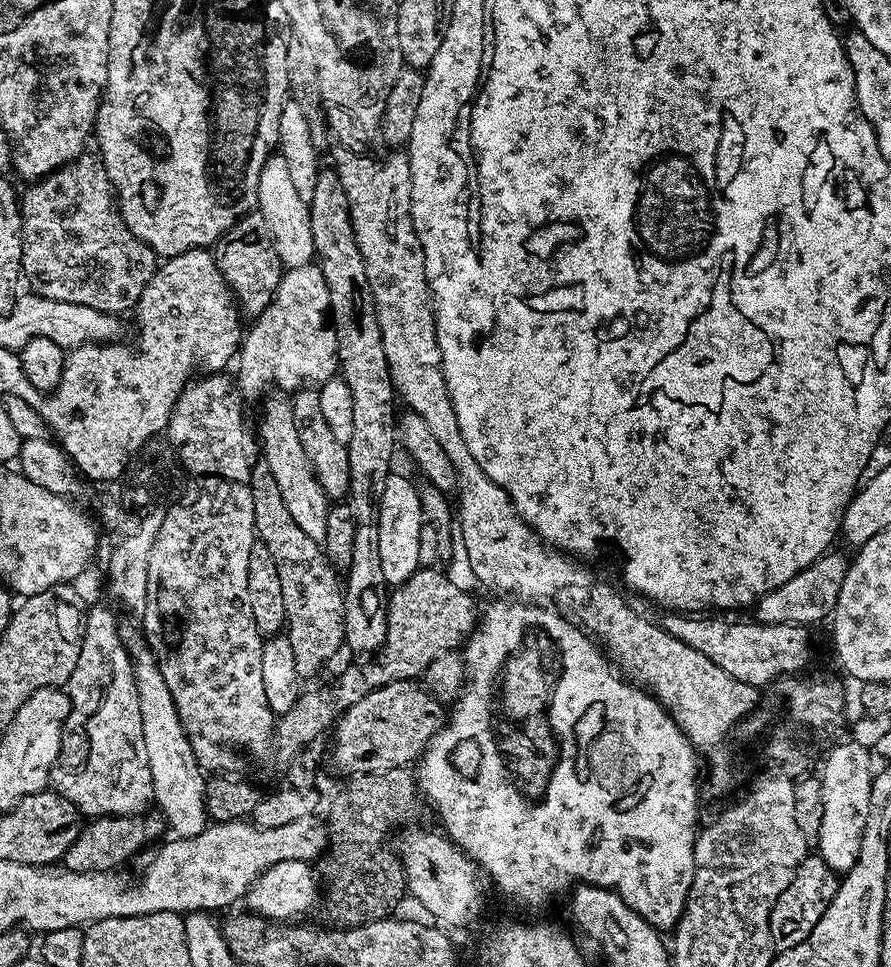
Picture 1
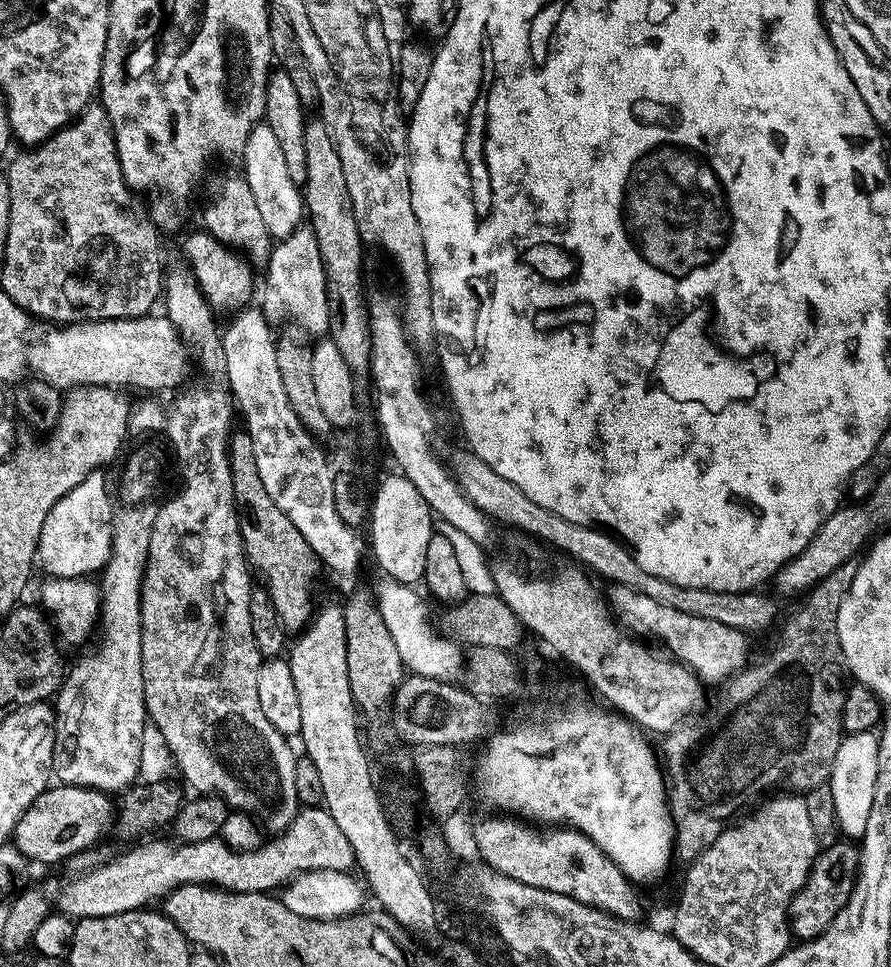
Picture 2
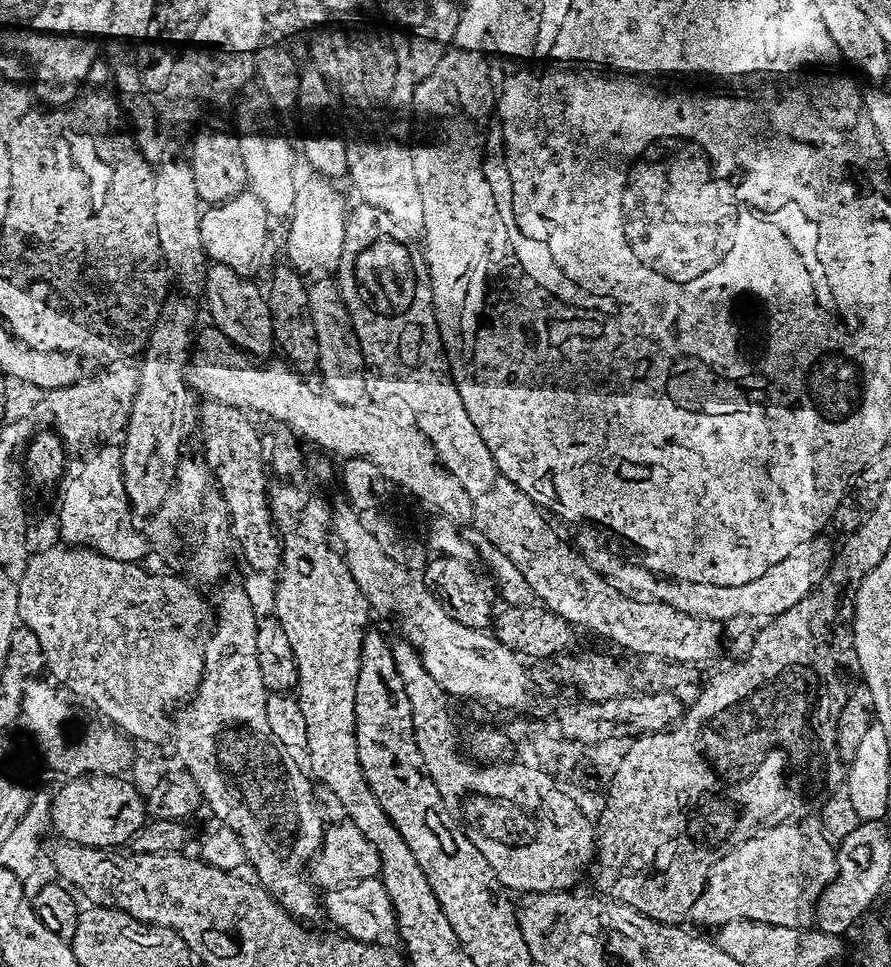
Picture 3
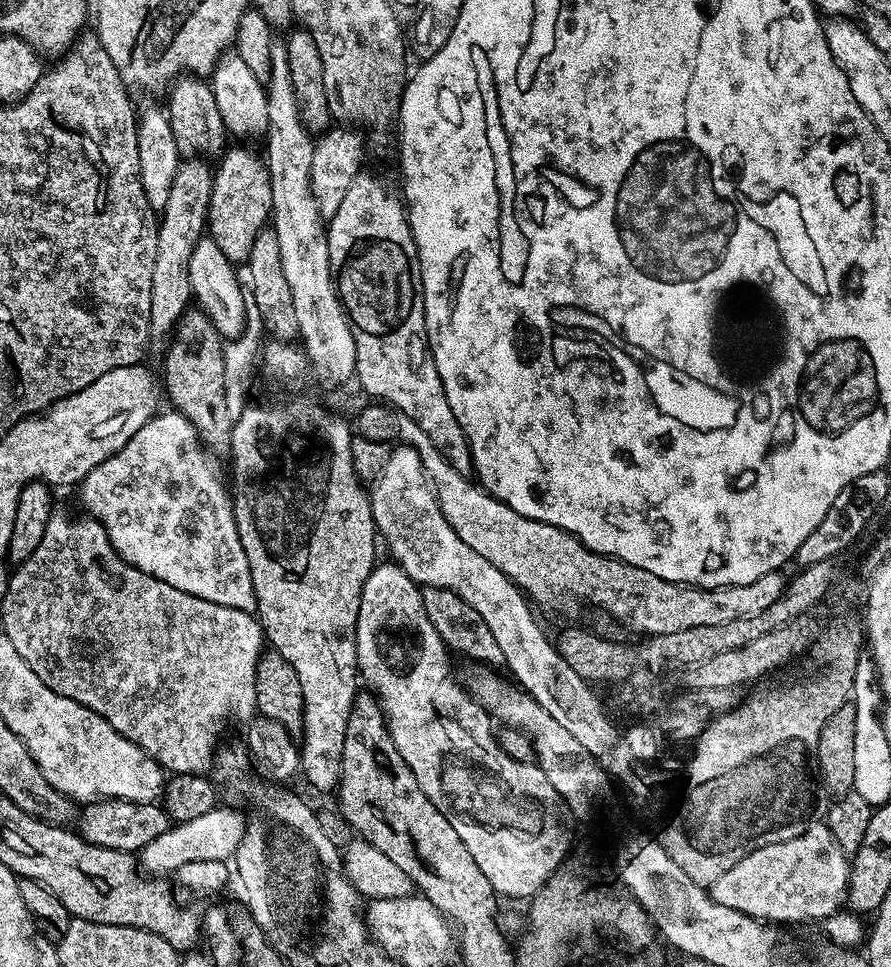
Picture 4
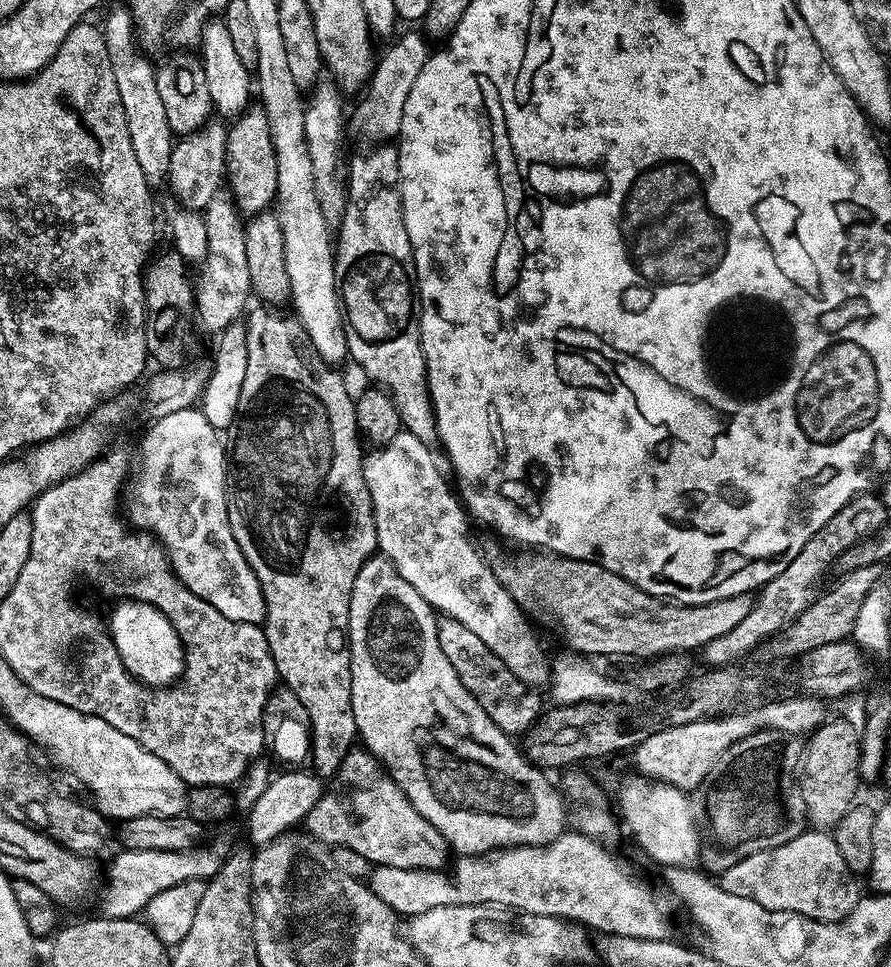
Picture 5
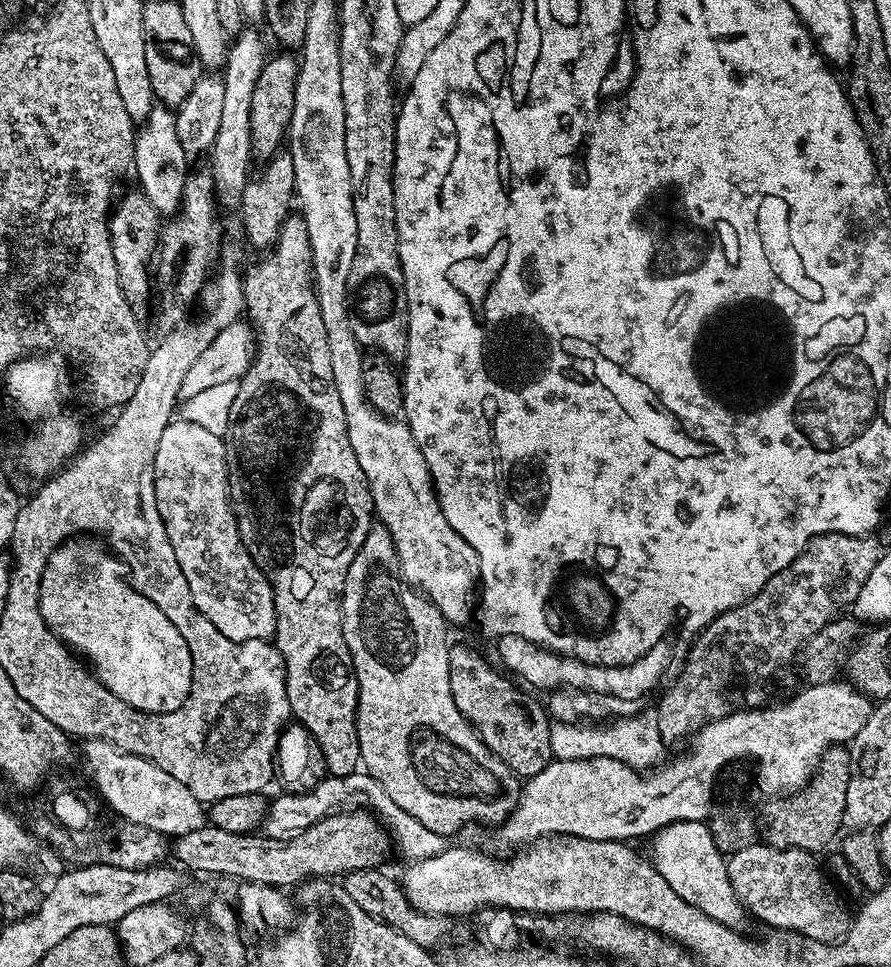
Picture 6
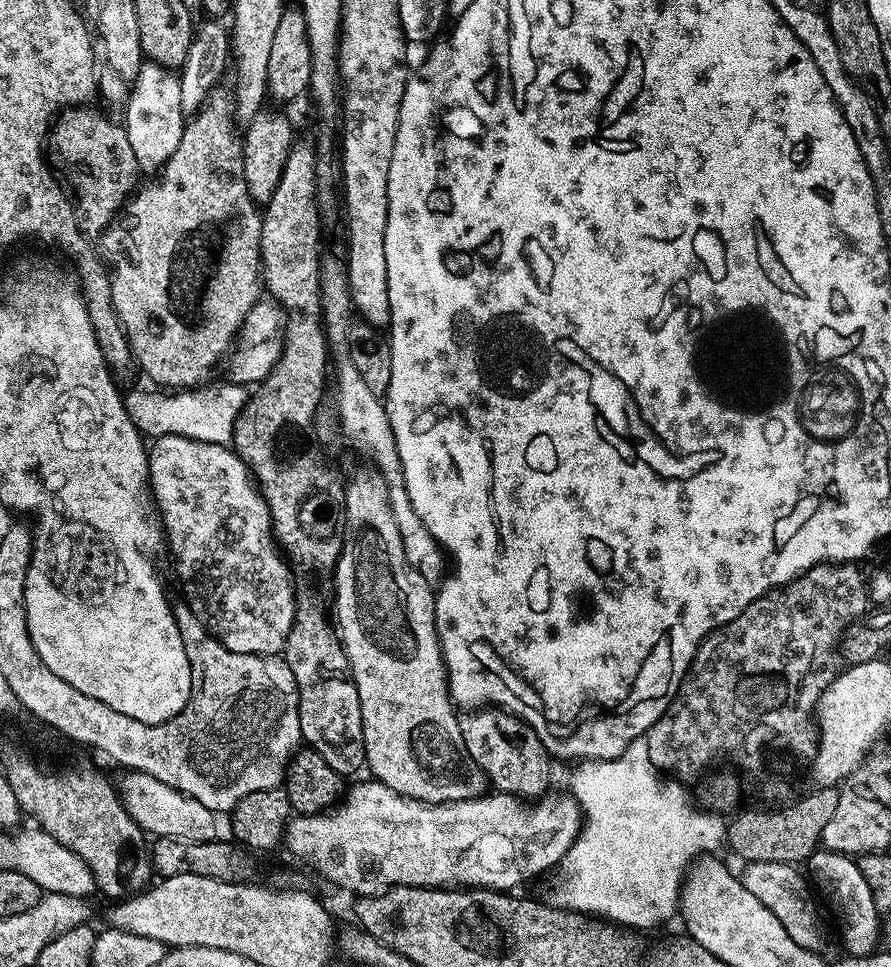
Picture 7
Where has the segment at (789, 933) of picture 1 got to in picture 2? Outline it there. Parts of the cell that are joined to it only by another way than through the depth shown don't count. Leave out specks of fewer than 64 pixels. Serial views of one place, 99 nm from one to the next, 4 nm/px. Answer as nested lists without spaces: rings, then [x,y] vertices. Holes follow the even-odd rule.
[[[837,842],[823,849],[812,864],[806,882],[788,904],[788,930],[797,941],[813,940],[828,929],[830,922],[846,906],[856,885],[856,872],[860,868],[860,850],[855,843]]]

